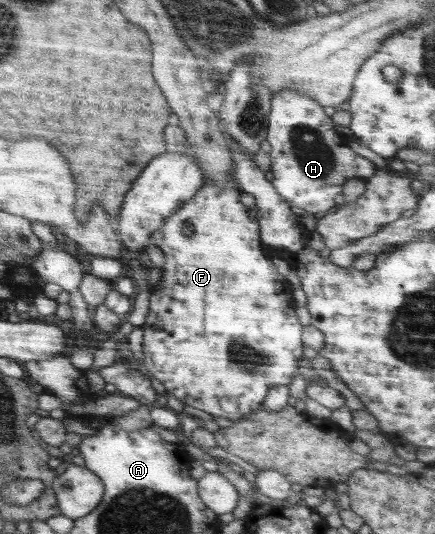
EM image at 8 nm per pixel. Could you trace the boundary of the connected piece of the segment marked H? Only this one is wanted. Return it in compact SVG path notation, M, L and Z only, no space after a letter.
M285 89L274 94L267 118L266 140L271 145L272 184L289 205L312 214L332 212L340 201L345 183L351 179L367 181L378 171L373 161L357 155L349 145L343 144L331 117L315 99L303 93Z

